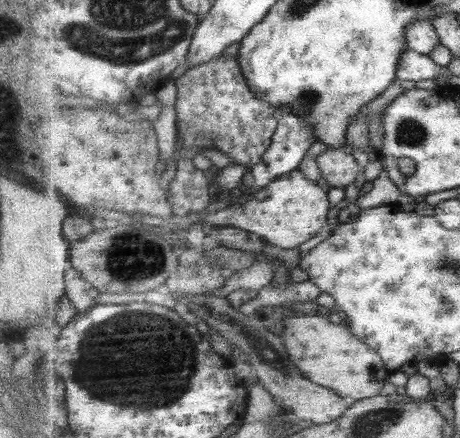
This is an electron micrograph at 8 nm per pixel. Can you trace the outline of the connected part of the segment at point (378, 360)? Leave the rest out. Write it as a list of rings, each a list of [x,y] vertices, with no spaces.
[[[300,313],[287,314],[283,338],[291,359],[302,368],[306,378],[320,386],[331,387],[349,400],[362,401],[379,396],[390,381],[391,371],[374,348],[359,339],[347,326],[333,324],[328,318]]]

